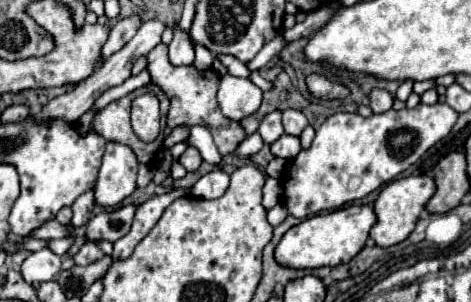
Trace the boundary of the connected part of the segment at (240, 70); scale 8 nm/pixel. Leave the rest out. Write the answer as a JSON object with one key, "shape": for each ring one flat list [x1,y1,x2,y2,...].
{"shape":[[220,55,220,59,222,59,222,63,228,67,228,73,230,73,230,75,236,75,236,77,250,77,250,69,248,69,244,63,236,61,234,57,222,57,222,55]]}

